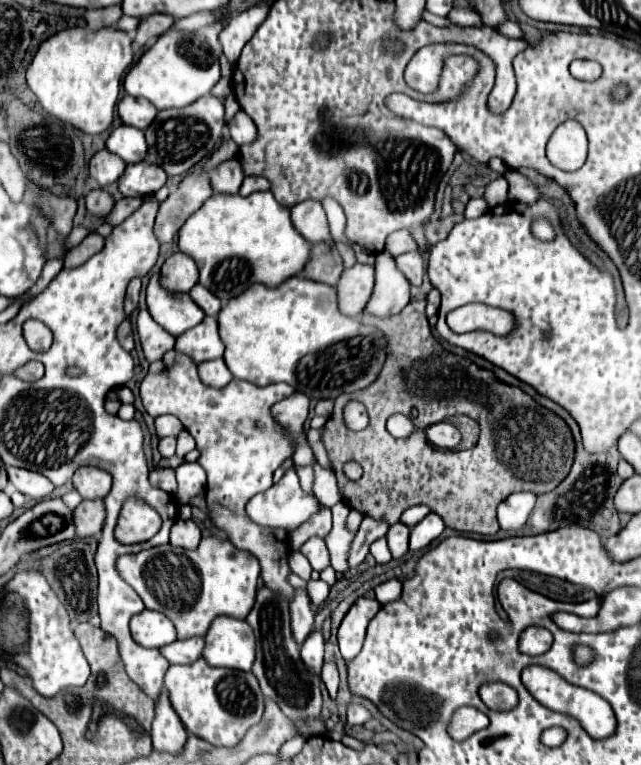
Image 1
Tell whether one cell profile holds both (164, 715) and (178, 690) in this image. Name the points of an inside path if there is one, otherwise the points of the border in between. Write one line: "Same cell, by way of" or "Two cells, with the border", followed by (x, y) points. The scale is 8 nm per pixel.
Two cells, with the border (164, 690), (168, 691), (172, 708), (175, 710), (175, 713), (179, 716), (179, 719), (183, 722), (185, 729), (187, 729), (188, 731), (188, 734)

